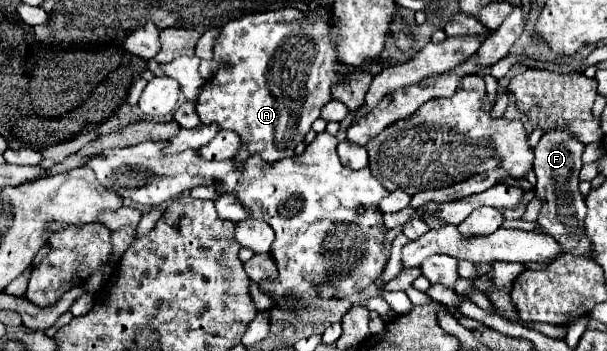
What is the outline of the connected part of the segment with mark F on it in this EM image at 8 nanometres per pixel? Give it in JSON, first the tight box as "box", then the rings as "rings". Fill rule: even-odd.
{"box":[535,131,589,255],"rings":[[[549,131],[541,137],[535,147],[535,175],[537,175],[537,195],[545,199],[545,205],[539,215],[539,225],[543,225],[547,235],[553,235],[561,245],[573,255],[589,255],[589,239],[585,239],[585,199],[579,193],[579,171],[581,171],[581,153],[585,145],[577,141],[569,131]]]}

